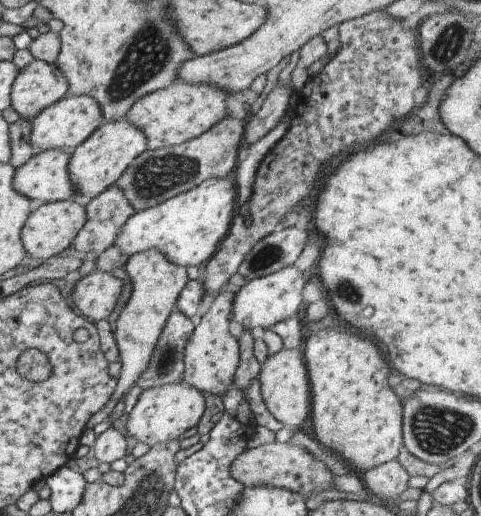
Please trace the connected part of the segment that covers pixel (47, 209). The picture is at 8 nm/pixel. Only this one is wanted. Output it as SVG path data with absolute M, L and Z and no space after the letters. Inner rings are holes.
M64 199L42 203L36 210L30 212L24 228L20 230L20 238L26 248L26 254L45 261L64 252L73 243L84 222L86 222L85 203L79 200Z

